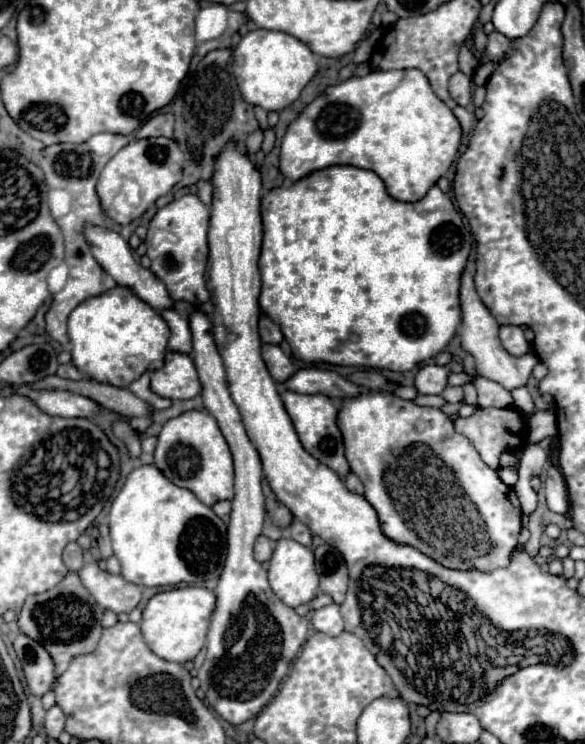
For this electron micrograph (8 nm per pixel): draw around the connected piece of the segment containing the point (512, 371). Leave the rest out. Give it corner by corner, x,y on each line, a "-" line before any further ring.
470,262
462,274
462,288
460,288
460,300
462,300
462,324
460,324
460,340
462,340
462,348
466,352
470,352
476,360
476,372
478,376
484,376
492,382
498,382
500,386
504,386
506,390
514,390
520,388
528,382
532,368
538,364
538,358
534,354
524,354
520,358
510,356
500,340
498,340
498,324
492,318
492,314
488,312
488,308
480,302
476,288
474,288
474,264

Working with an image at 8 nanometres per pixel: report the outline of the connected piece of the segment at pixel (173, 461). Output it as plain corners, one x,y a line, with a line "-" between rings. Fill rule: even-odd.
190,410
162,426
154,450
154,466
176,486
192,490
206,506
212,506
218,500
234,498
232,454
218,428
218,422
206,412

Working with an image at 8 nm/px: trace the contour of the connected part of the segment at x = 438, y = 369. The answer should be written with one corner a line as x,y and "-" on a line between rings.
452,364
446,366
422,366
416,374
416,390
420,394
442,394
442,390
448,386
448,374
452,370

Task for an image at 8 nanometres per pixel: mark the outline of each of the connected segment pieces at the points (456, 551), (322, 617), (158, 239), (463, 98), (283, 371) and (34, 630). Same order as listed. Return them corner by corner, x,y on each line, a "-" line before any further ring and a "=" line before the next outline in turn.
362,392
358,398
352,400
344,400
342,410
338,414
338,426
342,430
344,436
344,448
346,448
346,460
350,464
350,470
362,480
366,492
364,498
374,506
378,520
380,520
380,528
386,534
386,538
390,538
396,544
406,544
412,546
416,550
420,550
422,554
430,556
432,560
436,560
438,564
452,568
452,570
496,570
502,566
510,564
510,554
512,550
518,548
518,536
522,530
522,510
520,510
520,502
516,492
506,486
500,476
496,474
496,470
490,470
490,466
486,466
480,458
480,454
474,450
474,446
470,444
470,440
462,434
458,434
454,430
454,422
448,414
444,414
438,408
428,408
428,406
418,406
410,400
402,400
394,394
388,392
=
330,604
330,606
324,606
320,610
314,610
312,626
314,626
316,632
338,636
344,630
344,620
342,620
342,614
340,614
340,606
=
184,194
160,208
148,226
146,256
150,258
150,272
168,286
172,300
186,300
194,306
202,306
210,300
204,278
208,260
208,220
210,208
196,194
=
456,72
452,78
450,78
450,96
456,100
456,104
460,106
468,106
472,102
472,82
470,82
470,76
462,74
462,72
=
264,344
262,346
262,358
268,366
268,372
270,376
276,380
276,382
286,382
296,370
290,362
290,358
280,350
280,346
274,346
274,344
=
70,572
58,586
54,586
46,594
30,596
24,602
22,610
18,612
18,626
26,636
38,640
50,652
56,664
56,674
60,676
74,656
96,650
102,634
102,614
102,606
98,606
92,594
82,586
80,578

